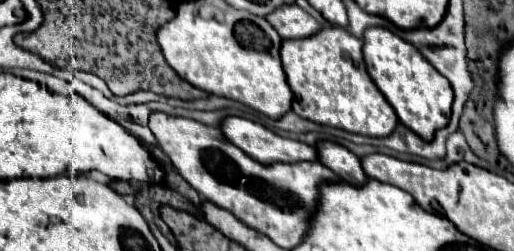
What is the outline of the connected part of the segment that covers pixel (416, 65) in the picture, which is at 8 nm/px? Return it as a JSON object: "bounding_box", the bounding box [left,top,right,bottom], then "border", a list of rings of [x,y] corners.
{"bounding_box":[363,27,453,141],"border":[[[371,27],[363,35],[363,57],[367,71],[379,91],[395,109],[399,121],[417,133],[421,139],[431,141],[435,131],[445,127],[451,119],[451,105],[453,105],[453,89],[439,71],[411,47],[411,43],[399,39],[389,29]]]}

